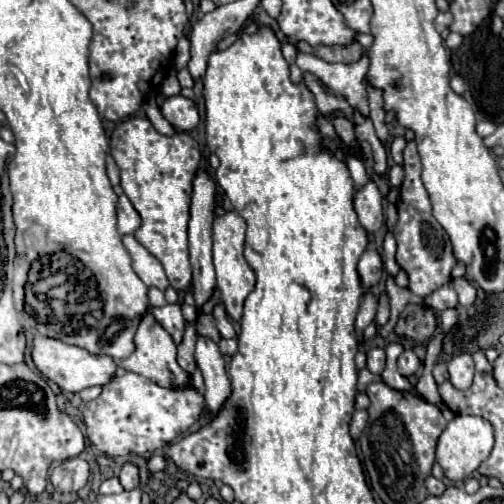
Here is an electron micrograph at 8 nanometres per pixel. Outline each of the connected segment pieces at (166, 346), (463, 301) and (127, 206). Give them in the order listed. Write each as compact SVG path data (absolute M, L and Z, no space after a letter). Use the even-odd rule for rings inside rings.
M148 310L138 326L138 332L134 336L134 344L136 344L136 350L124 358L120 362L122 368L130 370L130 372L136 372L136 374L142 374L150 380L154 380L156 384L160 386L184 386L184 384L190 384L190 374L186 374L178 362L176 362L176 346L172 342L172 336L156 322L156 318L152 316L152 312Z
M456 278L454 280L454 290L458 294L458 300L460 300L460 306L472 306L474 298L476 298L476 288L470 280L466 278Z
M124 194L118 198L116 212L118 212L118 232L120 234L132 234L140 226L140 216Z

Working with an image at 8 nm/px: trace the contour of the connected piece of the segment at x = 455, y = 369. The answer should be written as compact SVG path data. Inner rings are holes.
M458 354L448 362L448 372L450 372L450 382L458 390L466 390L472 386L474 378L474 362L470 354Z

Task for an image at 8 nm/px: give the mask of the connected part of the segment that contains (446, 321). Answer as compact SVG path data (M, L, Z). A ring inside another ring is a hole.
M446 308L440 316L440 324L442 324L444 332L448 332L456 324L456 320L458 320L458 308Z

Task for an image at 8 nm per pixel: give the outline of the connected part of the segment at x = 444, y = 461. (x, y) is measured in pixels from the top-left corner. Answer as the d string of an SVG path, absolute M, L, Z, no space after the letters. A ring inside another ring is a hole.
M454 416L438 438L436 462L442 466L444 476L448 480L460 482L476 472L480 462L484 462L490 456L492 446L494 446L494 434L492 434L490 422L486 422L484 418L478 418L478 416Z

